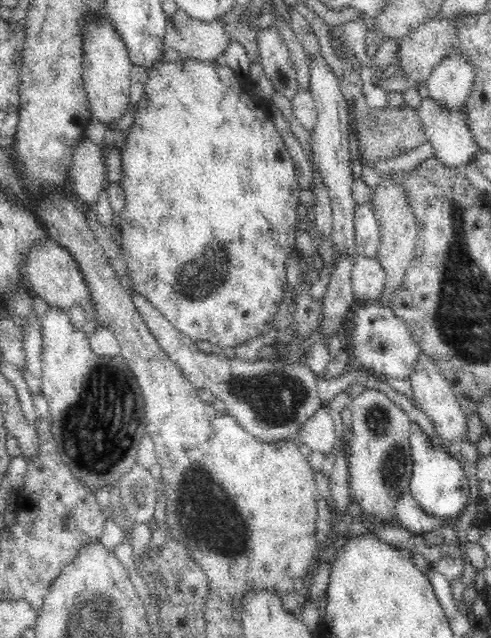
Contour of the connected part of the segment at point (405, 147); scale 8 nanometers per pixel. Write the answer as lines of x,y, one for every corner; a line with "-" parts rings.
340,48
340,54
346,56
342,60
345,74
340,85
340,91
346,100
348,115
354,115
349,122
349,130
355,130
358,136
358,148
361,159
369,166
374,167
376,162
381,159
395,158
404,152
428,143
425,137
423,122
419,119
419,112
416,108
410,107
390,107
375,108
370,106
363,93
364,81
360,77
360,72
354,71
351,64
348,64
348,52
346,48

